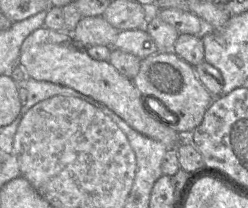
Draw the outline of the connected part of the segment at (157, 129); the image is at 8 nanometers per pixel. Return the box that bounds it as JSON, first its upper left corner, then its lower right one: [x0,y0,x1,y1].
[18,26,183,148]

